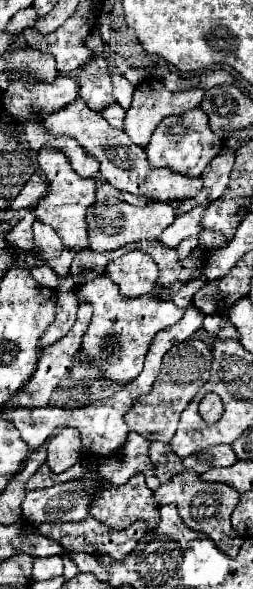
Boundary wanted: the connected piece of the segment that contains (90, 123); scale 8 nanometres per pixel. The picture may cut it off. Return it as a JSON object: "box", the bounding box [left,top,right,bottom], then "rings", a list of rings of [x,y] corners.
{"box":[44,98,202,202],"rings":[[[82,98],[74,100],[64,110],[58,110],[56,114],[48,116],[44,120],[44,126],[52,134],[74,136],[88,154],[98,158],[100,174],[106,178],[108,184],[112,184],[118,190],[126,190],[130,194],[146,196],[146,198],[158,200],[158,202],[170,202],[170,200],[194,198],[200,192],[200,188],[202,188],[202,178],[188,180],[188,176],[176,174],[176,172],[172,172],[168,168],[152,168],[152,166],[148,166],[148,158],[146,158],[144,148],[140,148],[134,142],[130,142],[130,138],[126,136],[124,130],[112,128],[102,118],[102,114],[90,110]]]}

